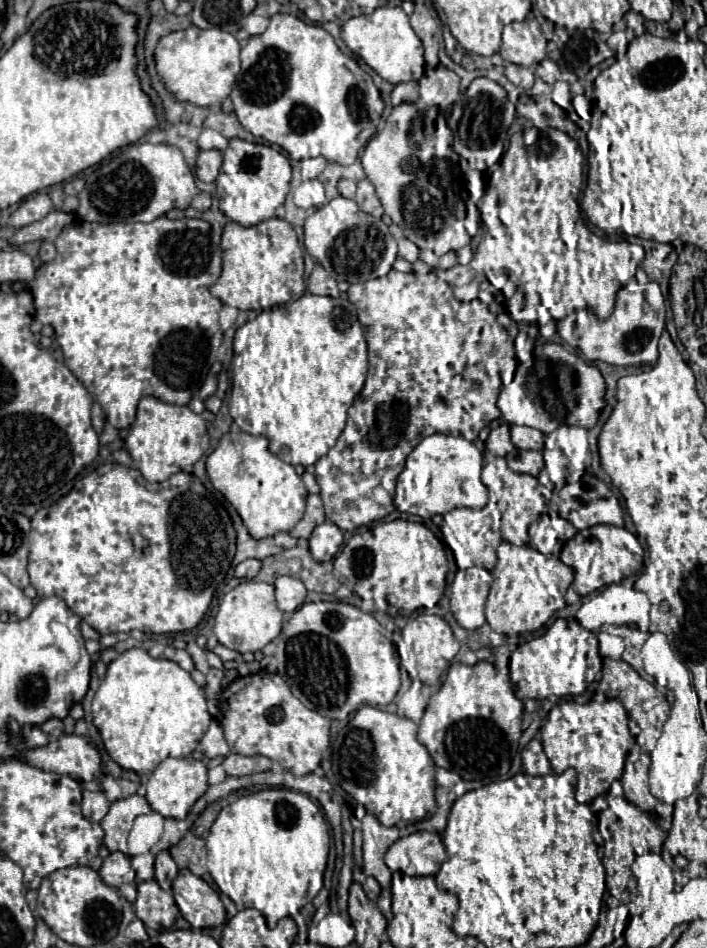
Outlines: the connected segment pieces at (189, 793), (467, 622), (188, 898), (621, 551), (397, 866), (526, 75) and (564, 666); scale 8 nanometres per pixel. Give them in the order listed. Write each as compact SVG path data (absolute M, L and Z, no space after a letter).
M191 756L189 758L167 758L151 772L145 798L151 806L151 810L159 812L161 816L183 820L187 816L189 808L205 792L207 786L209 786L207 784L207 768L201 760L195 760Z
M467 568L455 574L451 584L451 612L459 626L477 630L485 622L485 600L493 584L491 572L485 568Z
M179 870L173 880L173 898L193 928L215 928L227 920L219 894L189 870Z
M597 524L587 530L577 532L561 550L561 560L573 568L575 582L579 596L587 596L603 586L617 584L631 574L635 574L643 564L643 548L637 542L637 538L627 532L625 528L617 528L611 524Z
M415 832L407 838L399 838L385 854L385 864L391 868L391 872L403 872L407 876L435 876L445 860L447 852L443 848L441 836L435 832Z
M505 64L505 76L519 88L525 88L529 90L535 82L533 78L533 70L531 68L523 68L523 66L517 66L517 64Z
M557 618L543 636L521 644L511 654L511 684L517 698L543 700L551 694L561 696L579 696L601 672L601 656L597 648L597 638L593 632L581 628L575 618Z

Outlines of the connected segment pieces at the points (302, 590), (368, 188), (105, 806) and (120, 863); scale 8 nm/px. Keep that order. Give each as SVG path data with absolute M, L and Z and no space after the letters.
M279 576L275 580L275 598L281 612L295 612L307 596L307 588L299 578L293 576Z
M365 178L365 180L361 180L361 182L357 182L355 202L357 202L357 206L359 206L363 212L367 212L367 214L371 214L371 216L381 218L381 214L383 214L383 206L381 206L381 202L379 202L377 194L375 194L373 184L371 184L367 178Z
M83 792L83 816L91 822L99 822L109 812L109 802L103 792Z
M113 852L109 854L109 858L103 862L101 870L99 870L101 880L105 880L105 884L119 888L125 882L133 882L135 880L135 870L131 868L131 858L123 852Z

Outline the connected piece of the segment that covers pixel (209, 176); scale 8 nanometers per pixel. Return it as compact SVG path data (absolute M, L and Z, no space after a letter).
M219 150L199 152L197 178L203 180L203 182L215 182L217 174L221 170L221 162L223 162L223 152L219 152Z

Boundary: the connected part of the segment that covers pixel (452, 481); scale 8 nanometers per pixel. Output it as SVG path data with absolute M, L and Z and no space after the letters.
M433 434L419 442L405 460L403 472L397 476L393 502L397 510L421 518L445 514L455 508L483 508L487 504L487 486L481 482L483 454L477 446L461 436Z

